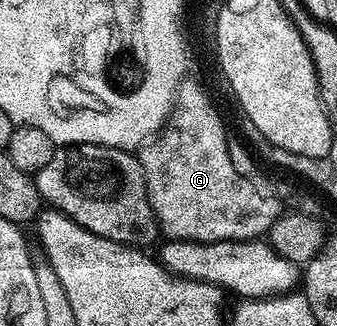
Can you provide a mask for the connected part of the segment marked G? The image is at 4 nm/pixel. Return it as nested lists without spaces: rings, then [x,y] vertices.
[[[192,80],[182,82],[177,88],[177,101],[173,108],[173,113],[169,115],[169,121],[165,123],[163,129],[140,151],[141,167],[147,180],[147,194],[151,200],[151,206],[157,216],[159,230],[162,235],[173,240],[183,242],[243,242],[246,240],[257,240],[268,235],[270,228],[275,224],[275,220],[283,213],[283,202],[269,202],[269,198],[261,198],[257,190],[253,190],[252,177],[243,175],[237,171],[237,166],[233,163],[233,158],[229,155],[229,142],[225,139],[225,126],[221,123],[221,118],[217,115],[217,110],[213,107],[213,102],[201,91],[201,86]]]

